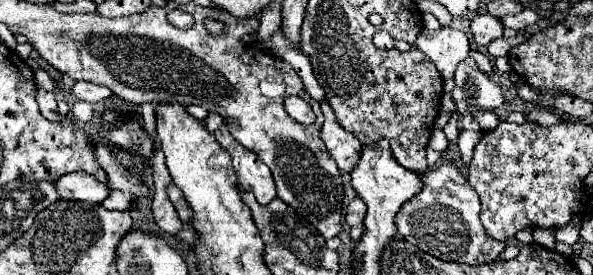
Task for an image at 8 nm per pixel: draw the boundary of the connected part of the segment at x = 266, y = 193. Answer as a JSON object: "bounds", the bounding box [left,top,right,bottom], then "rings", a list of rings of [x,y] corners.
{"bounds":[214,122,276,204],"rings":[[[226,122],[214,132],[214,136],[232,156],[232,166],[238,176],[238,188],[252,190],[260,204],[268,204],[272,198],[276,198],[276,188],[270,168],[254,152],[250,152],[232,138]]]}

